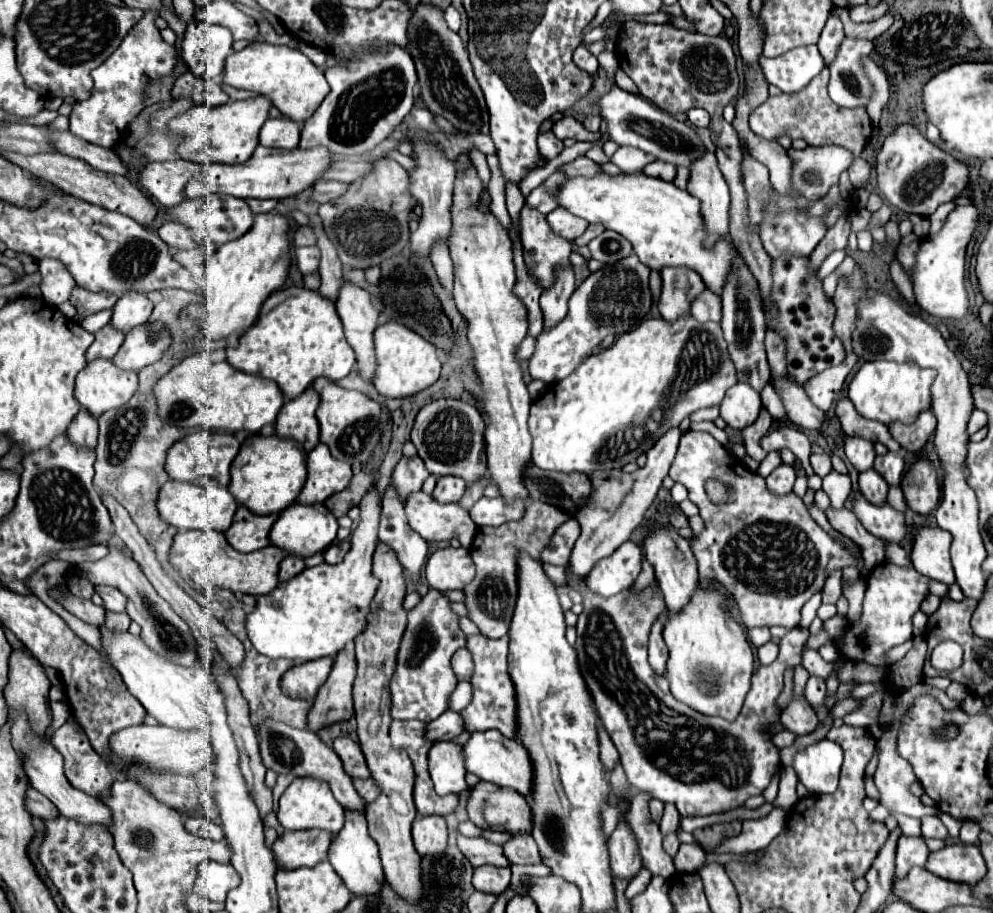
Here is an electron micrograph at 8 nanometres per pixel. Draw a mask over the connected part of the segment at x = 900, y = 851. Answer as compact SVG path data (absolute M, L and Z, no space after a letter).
M900 836L896 846L896 878L902 880L908 876L910 868L914 866L926 866L928 862L928 848L924 844L924 838L908 838Z

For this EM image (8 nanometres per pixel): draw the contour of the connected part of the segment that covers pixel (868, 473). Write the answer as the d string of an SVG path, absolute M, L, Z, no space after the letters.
M874 468L860 472L858 484L860 484L860 492L862 492L868 500L874 500L874 504L882 504L882 500L886 500L888 482L886 482Z

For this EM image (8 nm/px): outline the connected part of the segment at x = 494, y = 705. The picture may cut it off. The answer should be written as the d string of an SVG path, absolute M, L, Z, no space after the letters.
M474 634L466 638L466 648L472 654L474 670L470 676L472 684L472 702L460 712L464 726L468 732L476 730L500 730L504 736L516 736L516 722L514 722L514 684L506 670L506 656L508 656L508 636L490 640L482 634Z

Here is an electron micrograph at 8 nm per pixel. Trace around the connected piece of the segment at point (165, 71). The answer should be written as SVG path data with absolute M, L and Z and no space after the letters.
M146 10L142 20L130 30L118 50L92 72L94 88L90 100L76 102L70 114L70 132L90 144L112 148L124 128L142 110L142 90L152 78L168 76L176 64L176 48L166 44L154 24L156 12Z

